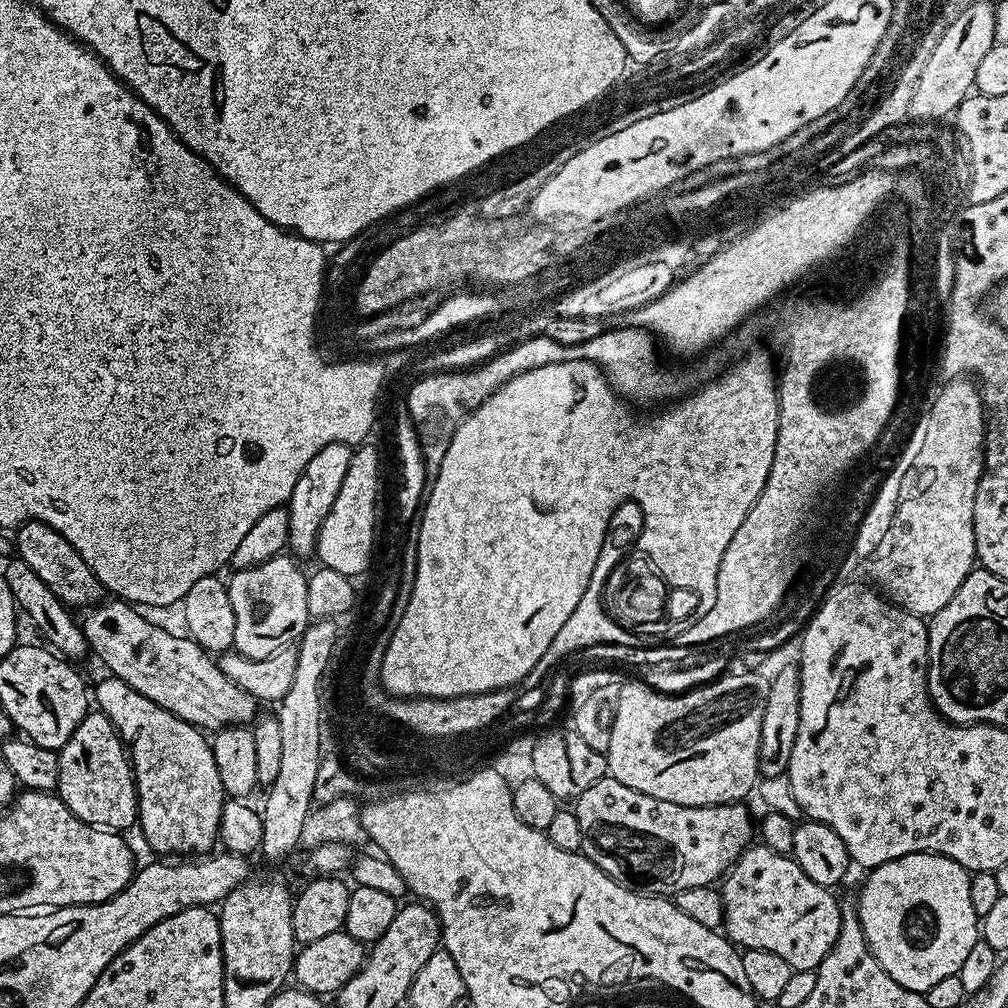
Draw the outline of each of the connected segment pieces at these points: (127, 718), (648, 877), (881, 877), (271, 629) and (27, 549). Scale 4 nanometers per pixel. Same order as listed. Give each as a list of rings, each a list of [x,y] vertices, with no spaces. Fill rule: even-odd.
[[[105,675],[105,680],[100,680],[96,684],[96,692],[94,688],[94,704],[99,711],[104,713],[106,718],[110,718],[110,722],[116,728],[116,735],[124,741],[126,751],[132,762],[132,777],[136,780],[136,810],[138,813],[138,829],[144,835],[144,840],[156,852],[161,852],[164,858],[187,858],[193,854],[208,854],[217,847],[218,837],[220,835],[220,819],[222,818],[222,806],[226,799],[226,793],[222,786],[222,778],[218,778],[218,766],[214,762],[214,754],[212,753],[212,745],[209,737],[205,735],[201,729],[195,728],[192,724],[188,724],[182,718],[178,718],[170,710],[166,710],[162,706],[158,706],[158,702],[150,702],[150,698],[146,698],[146,694],[138,694],[138,690],[134,690],[134,686],[126,686],[126,682],[122,682],[116,676]]]
[[[605,778],[594,782],[587,790],[582,790],[582,794],[574,801],[574,811],[578,818],[578,826],[582,829],[582,846],[580,852],[590,862],[594,862],[610,878],[614,878],[622,886],[634,888],[637,892],[645,894],[655,894],[665,898],[675,897],[677,892],[690,890],[690,886],[715,885],[727,873],[728,869],[735,864],[736,860],[743,854],[745,848],[749,847],[754,840],[754,820],[748,813],[747,803],[737,802],[735,804],[715,804],[714,806],[678,806],[674,802],[662,802],[650,798],[650,794],[642,794],[638,790],[630,790],[630,786],[622,786],[622,782]]]
[[[915,852],[894,858],[867,873],[860,888],[860,901],[854,904],[856,917],[862,922],[866,942],[878,958],[882,970],[906,990],[925,993],[942,978],[957,975],[978,939],[978,918],[970,903],[970,873],[958,862],[934,852]]]
[[[279,554],[270,558],[270,562],[262,562],[253,568],[241,568],[233,571],[232,577],[227,577],[230,606],[234,606],[234,642],[232,648],[241,652],[246,658],[261,660],[278,650],[295,645],[304,635],[310,623],[306,610],[306,586],[308,576],[296,564],[291,555]]]
[[[25,520],[15,529],[14,552],[18,559],[30,566],[30,570],[34,570],[34,574],[38,574],[38,578],[42,578],[42,582],[46,582],[46,586],[50,586],[52,593],[69,609],[84,610],[105,599],[104,584],[96,577],[94,570],[86,566],[82,554],[78,554],[78,550],[74,550],[74,546],[70,546],[70,542],[66,542],[58,530],[46,526],[41,520]]]

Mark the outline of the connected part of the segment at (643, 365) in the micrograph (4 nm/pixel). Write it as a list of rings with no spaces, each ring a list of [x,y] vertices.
[[[636,327],[614,328],[588,341],[594,344],[590,343],[592,348],[586,350],[584,360],[599,364],[616,395],[625,401],[633,405],[634,403],[654,404],[658,400],[672,402],[681,397],[680,388],[684,388],[684,380],[676,380],[676,376],[660,376],[660,372],[656,372],[656,367],[661,364],[662,357],[656,353],[657,341],[651,332]]]

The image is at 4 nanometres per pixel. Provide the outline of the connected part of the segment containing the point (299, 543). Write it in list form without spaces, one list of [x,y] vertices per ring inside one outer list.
[[[334,442],[330,446],[322,446],[322,450],[318,450],[310,462],[306,462],[306,470],[298,478],[294,494],[290,494],[286,505],[289,514],[287,547],[293,557],[311,557],[315,553],[320,527],[322,522],[326,522],[326,514],[330,514],[330,506],[334,506],[334,498],[338,498],[338,490],[346,479],[346,469],[350,467],[353,451],[351,444]]]

